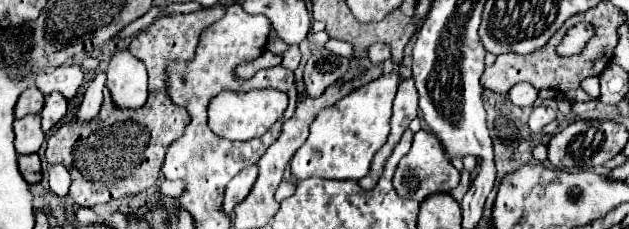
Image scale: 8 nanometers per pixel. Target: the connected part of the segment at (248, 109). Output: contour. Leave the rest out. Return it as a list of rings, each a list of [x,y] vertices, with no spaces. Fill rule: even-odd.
[[[254,89],[254,91],[222,91],[214,97],[207,110],[208,125],[216,135],[232,141],[248,141],[262,137],[286,111],[288,97],[278,89]]]

